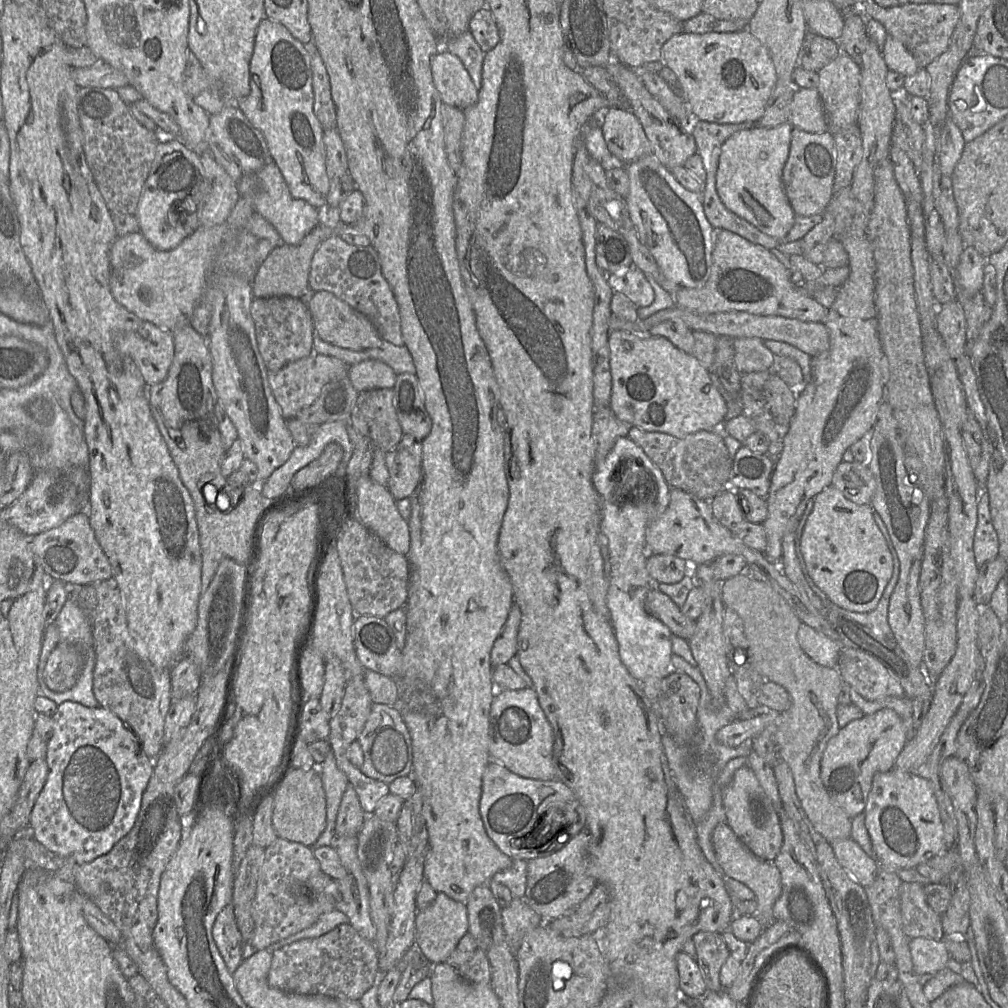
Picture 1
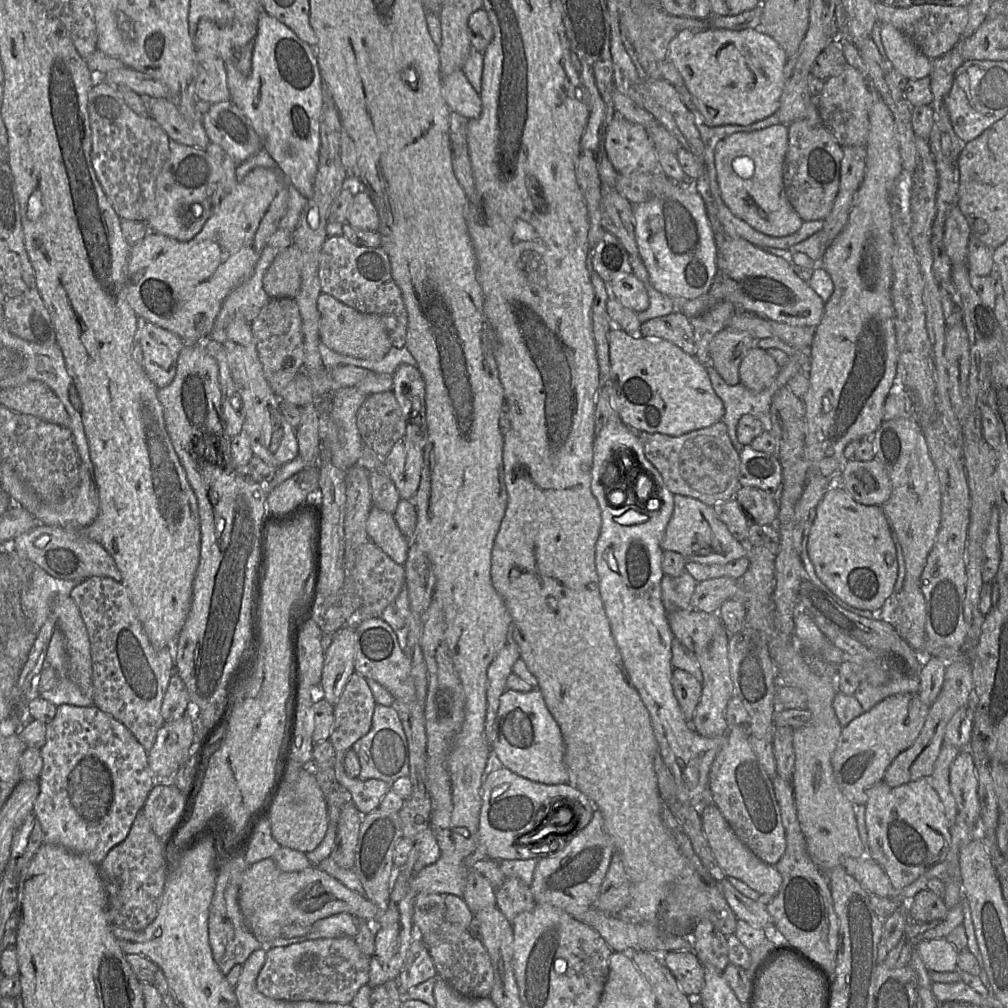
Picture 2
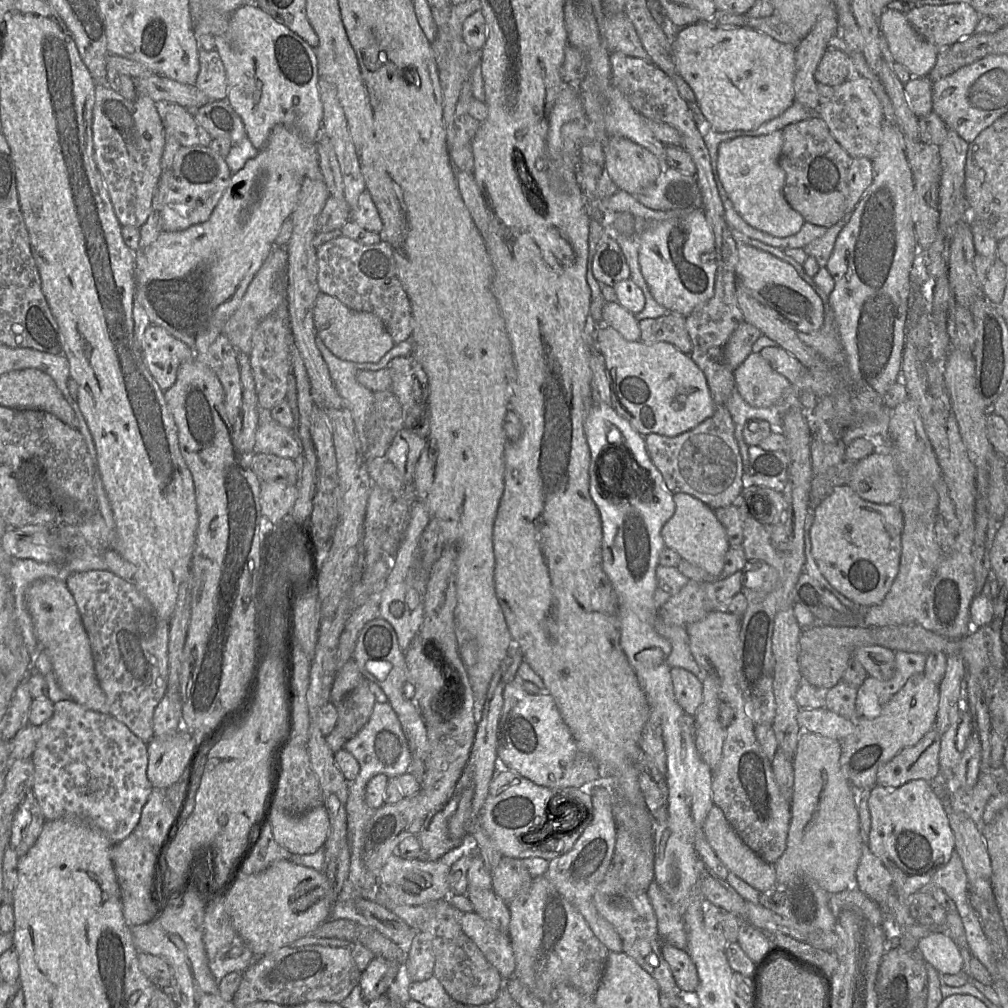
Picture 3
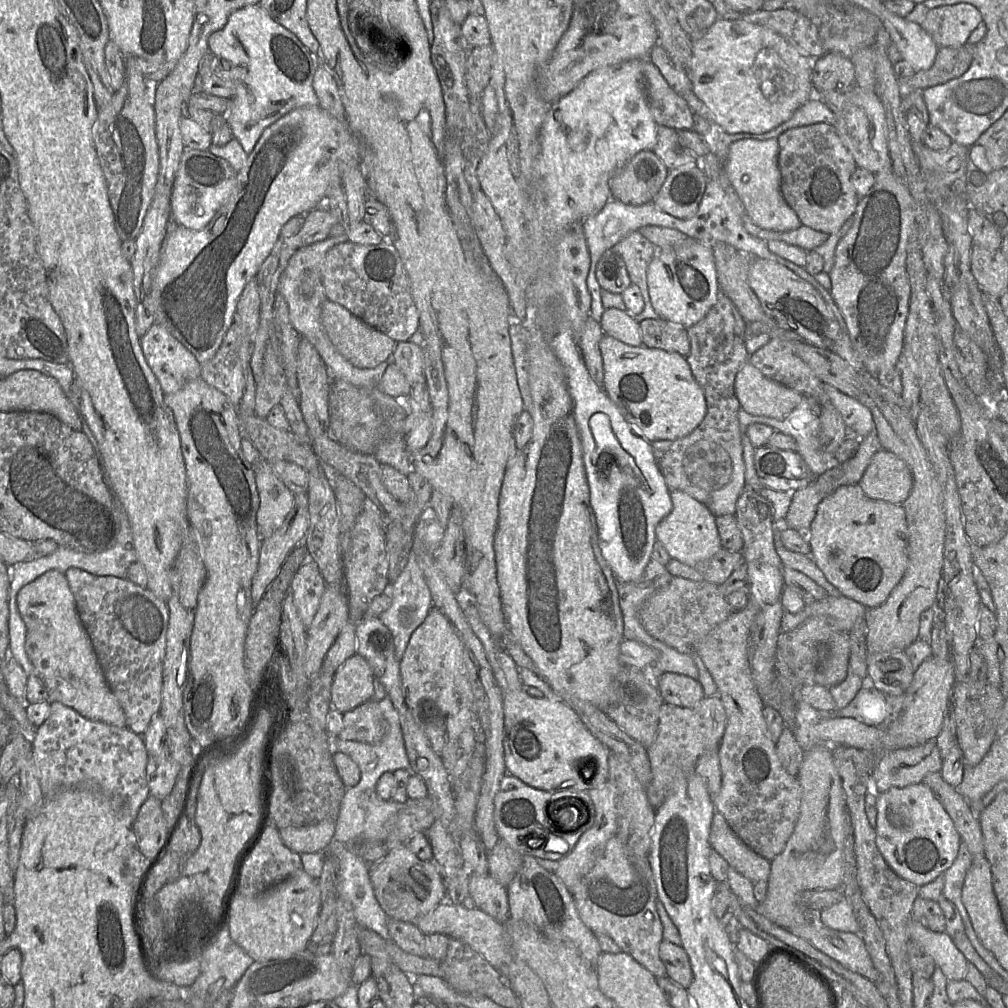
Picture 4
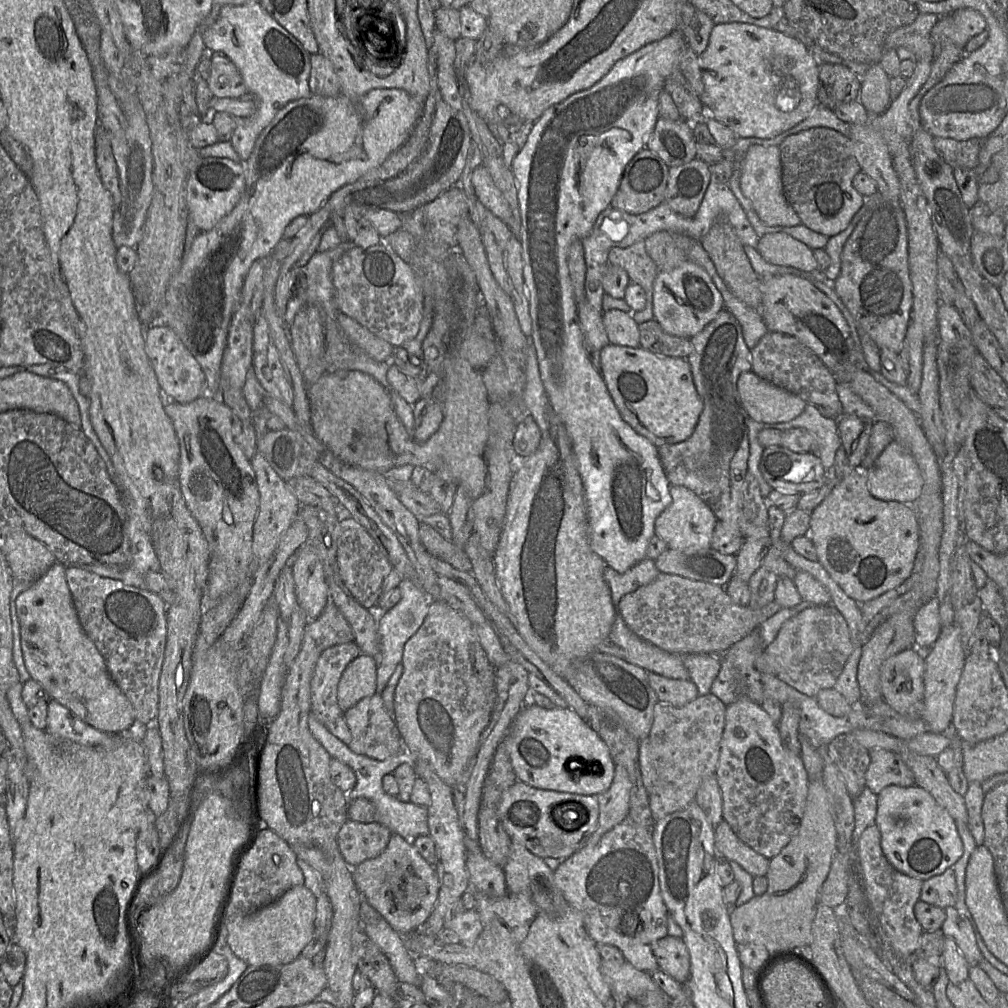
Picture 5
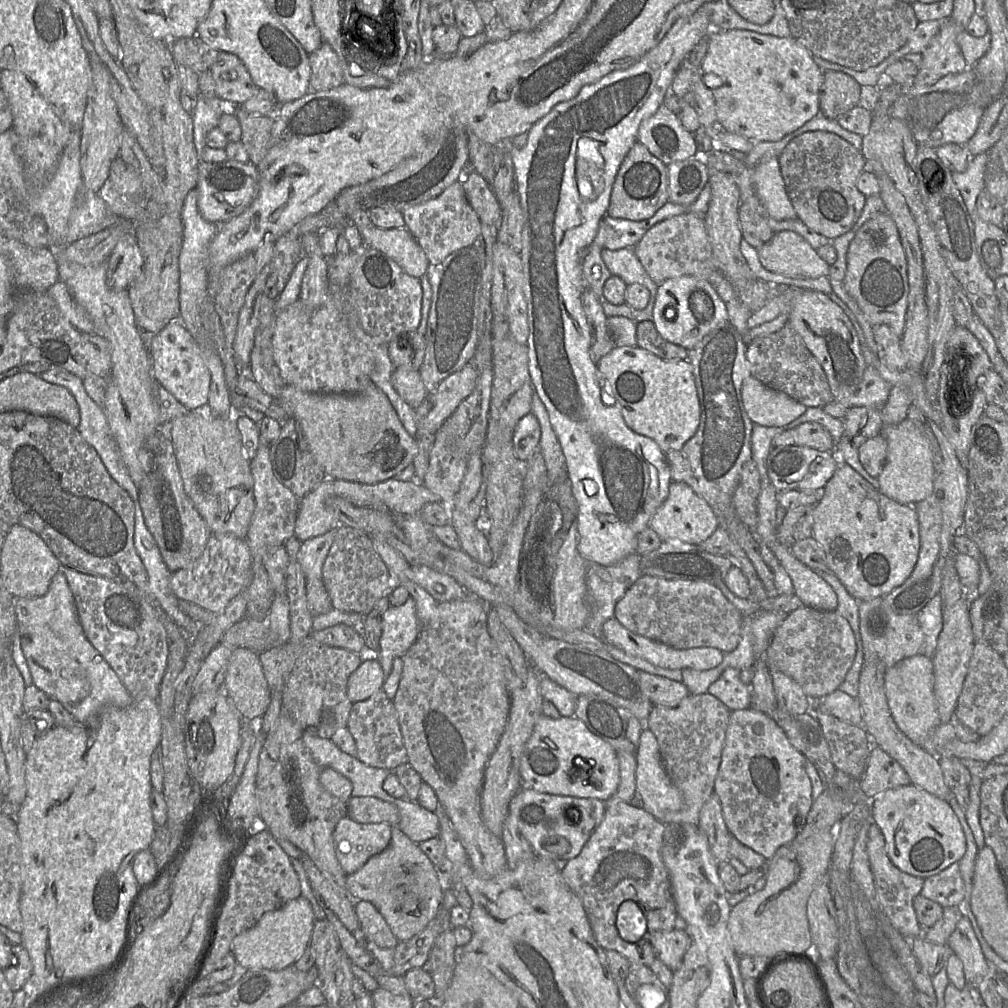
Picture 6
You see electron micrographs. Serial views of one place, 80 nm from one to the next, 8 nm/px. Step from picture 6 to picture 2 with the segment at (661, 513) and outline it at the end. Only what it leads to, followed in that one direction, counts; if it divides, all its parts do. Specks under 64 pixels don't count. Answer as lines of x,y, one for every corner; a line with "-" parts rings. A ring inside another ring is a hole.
675,494
673,514
664,529
661,547
682,555
687,562
724,565
732,560
747,557
748,545
736,540
725,524
716,516
713,507
689,496

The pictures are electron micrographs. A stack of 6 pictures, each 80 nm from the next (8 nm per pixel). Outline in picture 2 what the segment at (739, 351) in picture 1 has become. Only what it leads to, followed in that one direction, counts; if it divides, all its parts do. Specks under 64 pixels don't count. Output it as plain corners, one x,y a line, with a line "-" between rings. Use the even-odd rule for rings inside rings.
754,345
740,364
740,383
754,392
760,392
776,380
780,368
766,350

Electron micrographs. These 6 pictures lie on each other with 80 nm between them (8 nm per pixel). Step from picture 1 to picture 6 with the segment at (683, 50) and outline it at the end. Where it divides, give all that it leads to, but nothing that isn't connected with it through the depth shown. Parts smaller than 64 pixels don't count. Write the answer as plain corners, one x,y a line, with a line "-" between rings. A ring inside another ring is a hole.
712,30
708,36
708,50
701,64
702,76
706,86
712,91
716,107
716,123
718,127
747,140
764,142
779,141
784,136
794,132
806,122
820,113
819,88
823,80
823,71
813,60
813,55
793,37
776,37
769,34
760,34
750,30

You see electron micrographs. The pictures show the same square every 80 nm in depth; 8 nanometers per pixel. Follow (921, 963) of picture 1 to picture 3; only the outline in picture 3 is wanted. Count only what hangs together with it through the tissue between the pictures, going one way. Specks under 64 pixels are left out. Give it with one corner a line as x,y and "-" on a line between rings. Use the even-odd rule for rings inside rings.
933,931
919,940
917,949
926,963
939,973
957,974
962,971
963,957
955,941
943,931

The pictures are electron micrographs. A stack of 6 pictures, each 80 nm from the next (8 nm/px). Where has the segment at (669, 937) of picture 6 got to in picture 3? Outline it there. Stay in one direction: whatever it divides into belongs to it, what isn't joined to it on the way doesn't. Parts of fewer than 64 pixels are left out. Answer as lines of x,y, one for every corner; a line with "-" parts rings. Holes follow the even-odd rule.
664,943
661,951
682,994
692,995
698,986
699,978
687,950

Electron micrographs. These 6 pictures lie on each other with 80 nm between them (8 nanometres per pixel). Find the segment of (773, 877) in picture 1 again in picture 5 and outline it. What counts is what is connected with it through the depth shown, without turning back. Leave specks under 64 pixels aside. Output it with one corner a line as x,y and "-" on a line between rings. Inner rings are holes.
723,819
714,828
717,854
727,861
735,861
752,877
766,876
769,860
742,842

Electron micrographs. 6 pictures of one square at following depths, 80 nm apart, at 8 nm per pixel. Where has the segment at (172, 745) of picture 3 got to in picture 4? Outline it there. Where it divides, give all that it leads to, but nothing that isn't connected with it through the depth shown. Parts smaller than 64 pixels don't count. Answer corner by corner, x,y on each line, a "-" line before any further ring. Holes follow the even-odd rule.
149,757
146,779
150,795
162,801
172,791
181,766
170,757

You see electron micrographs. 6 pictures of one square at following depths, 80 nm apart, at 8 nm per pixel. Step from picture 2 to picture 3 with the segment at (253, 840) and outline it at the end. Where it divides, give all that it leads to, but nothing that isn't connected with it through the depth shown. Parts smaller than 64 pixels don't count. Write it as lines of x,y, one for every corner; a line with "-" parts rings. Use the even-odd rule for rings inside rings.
269,820
262,825
260,838
245,862
242,872
245,875
256,874
276,861
291,860
293,855
297,854
292,854
276,842

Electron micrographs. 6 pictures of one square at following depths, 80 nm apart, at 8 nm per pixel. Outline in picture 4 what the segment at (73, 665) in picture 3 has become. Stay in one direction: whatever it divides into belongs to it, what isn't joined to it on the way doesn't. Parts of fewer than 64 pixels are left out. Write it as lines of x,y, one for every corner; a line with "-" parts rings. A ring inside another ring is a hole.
49,570
25,585
17,594
17,607
26,626
25,651
48,691
48,701
61,702
90,720
127,727
123,709
105,679
79,618
65,574

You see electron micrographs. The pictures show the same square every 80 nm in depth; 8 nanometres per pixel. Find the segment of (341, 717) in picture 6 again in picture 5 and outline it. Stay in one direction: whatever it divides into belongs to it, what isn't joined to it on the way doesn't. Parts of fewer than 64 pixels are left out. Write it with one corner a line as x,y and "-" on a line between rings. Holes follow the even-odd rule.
348,642
327,648
319,657
311,680
311,713
324,725
343,716
337,700
340,677
347,665
360,655
355,642

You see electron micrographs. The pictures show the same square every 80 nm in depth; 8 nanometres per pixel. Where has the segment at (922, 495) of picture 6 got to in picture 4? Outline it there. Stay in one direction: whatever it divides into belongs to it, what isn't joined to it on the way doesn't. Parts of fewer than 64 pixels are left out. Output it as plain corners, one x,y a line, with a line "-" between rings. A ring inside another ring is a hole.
879,450
872,457
858,482
870,498
903,504
913,486
908,465
890,450

